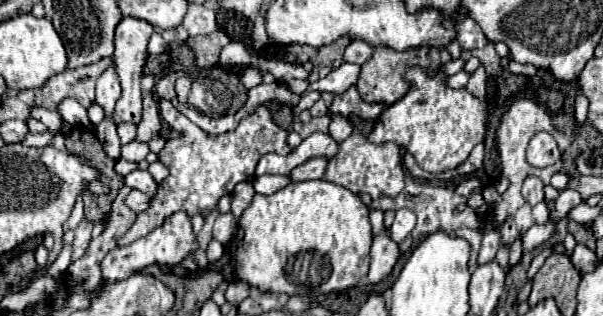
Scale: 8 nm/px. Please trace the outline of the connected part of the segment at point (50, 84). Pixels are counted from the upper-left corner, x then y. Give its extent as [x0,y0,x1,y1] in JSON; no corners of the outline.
[35,57,111,109]

